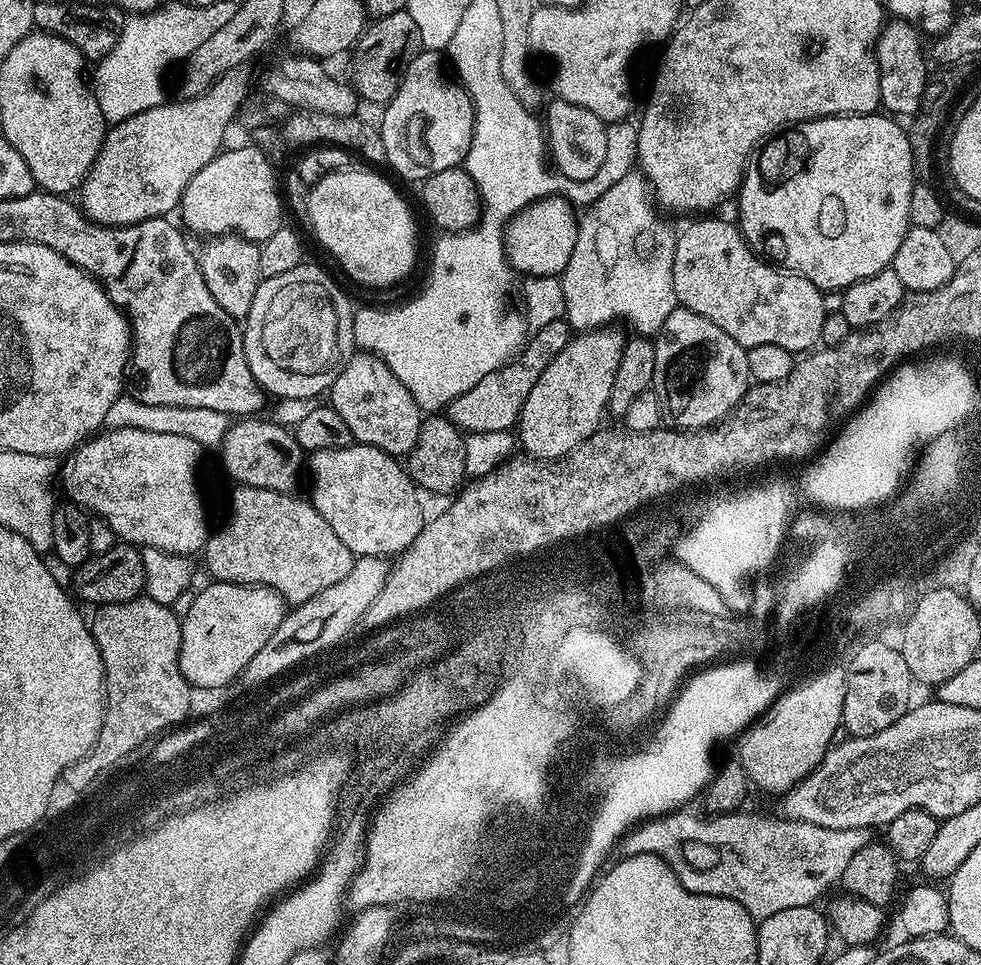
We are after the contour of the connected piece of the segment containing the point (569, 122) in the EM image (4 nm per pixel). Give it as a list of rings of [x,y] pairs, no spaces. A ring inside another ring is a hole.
[[[555,97],[546,110],[544,129],[548,154],[561,177],[567,181],[581,184],[594,178],[606,158],[607,123],[590,110]]]

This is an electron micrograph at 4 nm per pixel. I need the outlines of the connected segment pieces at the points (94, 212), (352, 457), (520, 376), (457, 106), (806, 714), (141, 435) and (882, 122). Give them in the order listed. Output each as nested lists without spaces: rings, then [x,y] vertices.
[[[240,64],[236,68],[226,70],[212,84],[208,92],[195,96],[192,100],[184,100],[180,104],[165,102],[150,110],[142,110],[142,114],[134,114],[134,118],[126,118],[120,124],[113,124],[104,133],[104,141],[100,153],[84,175],[78,189],[78,207],[89,220],[95,224],[104,224],[107,228],[121,228],[127,224],[141,224],[143,220],[153,220],[155,216],[167,217],[168,211],[179,205],[184,187],[215,156],[220,155],[224,140],[224,131],[228,123],[237,119],[240,104],[250,93],[254,84],[251,67]]]
[[[353,442],[345,448],[311,453],[306,468],[312,471],[311,504],[330,522],[330,530],[342,538],[353,557],[396,558],[418,538],[426,523],[420,517],[418,489],[397,457]]]
[[[564,318],[535,329],[529,335],[524,347],[507,364],[486,374],[486,378],[482,378],[482,382],[477,382],[475,386],[470,386],[466,394],[455,396],[449,401],[446,409],[448,421],[456,425],[464,434],[515,429],[530,390],[533,389],[546,366],[550,366],[550,362],[558,358],[558,354],[567,346],[569,339],[570,329],[567,319]]]
[[[420,51],[414,58],[414,62],[410,62],[410,66],[405,70],[402,82],[392,101],[383,105],[384,117],[378,120],[382,146],[386,146],[387,167],[392,167],[398,175],[405,176],[408,180],[423,182],[428,177],[438,174],[438,170],[450,170],[463,165],[466,154],[470,150],[476,121],[472,97],[464,89],[463,84],[444,73],[443,63],[445,64],[445,61],[440,52]]]
[[[824,666],[820,670],[817,676],[802,681],[797,688],[789,687],[779,695],[772,707],[739,737],[738,759],[755,787],[757,784],[777,794],[790,791],[820,765],[837,739],[836,728],[838,732],[842,724],[840,715],[848,676],[840,666]]]
[[[110,428],[101,431],[99,434],[87,439],[79,448],[73,448],[71,452],[63,457],[62,467],[58,472],[58,480],[64,483],[64,492],[69,501],[77,504],[78,507],[87,510],[93,517],[104,520],[110,530],[123,543],[140,548],[157,548],[163,552],[174,552],[178,556],[188,556],[192,552],[199,553],[207,544],[210,535],[208,528],[208,512],[204,509],[204,496],[200,493],[200,480],[196,475],[200,472],[200,455],[202,449],[194,438],[182,438],[178,434],[154,434],[150,430],[130,430],[129,428]]]
[[[869,114],[867,116],[827,116],[817,120],[805,120],[803,124],[795,125],[787,133],[787,135],[789,134],[788,145],[785,146],[784,153],[776,160],[776,169],[772,172],[772,180],[768,176],[763,176],[758,169],[749,167],[740,182],[738,227],[749,248],[761,257],[767,258],[773,265],[795,275],[806,277],[815,288],[821,290],[846,289],[854,282],[858,282],[862,278],[870,278],[870,274],[878,274],[883,268],[889,267],[894,254],[898,254],[898,246],[902,246],[902,238],[906,238],[910,227],[908,215],[910,214],[910,194],[914,183],[914,163],[908,134],[903,127],[899,128],[895,123],[899,124],[887,115]]]

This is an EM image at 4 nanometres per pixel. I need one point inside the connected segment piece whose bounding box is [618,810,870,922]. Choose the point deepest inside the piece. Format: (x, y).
(765, 865)

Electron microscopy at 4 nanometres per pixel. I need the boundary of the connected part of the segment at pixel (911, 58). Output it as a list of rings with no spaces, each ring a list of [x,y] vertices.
[[[892,18],[885,23],[876,40],[874,51],[880,71],[880,108],[896,118],[915,116],[926,97],[928,64],[924,61],[920,39],[922,36],[915,23]]]

